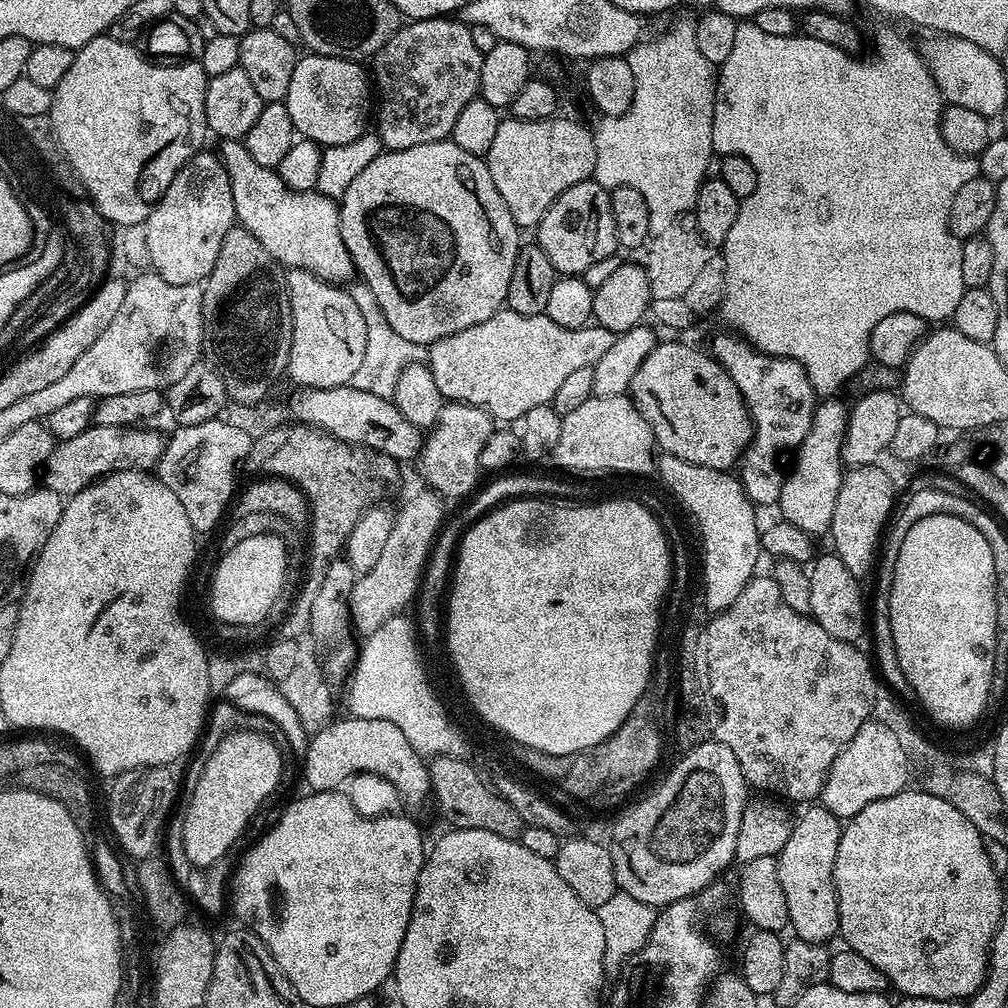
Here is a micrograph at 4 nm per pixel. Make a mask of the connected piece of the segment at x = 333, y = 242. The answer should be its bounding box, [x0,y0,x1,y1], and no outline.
[218,139,354,286]

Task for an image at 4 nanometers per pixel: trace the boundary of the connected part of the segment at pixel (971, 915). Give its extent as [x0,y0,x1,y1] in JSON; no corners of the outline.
[834,790,1006,1002]

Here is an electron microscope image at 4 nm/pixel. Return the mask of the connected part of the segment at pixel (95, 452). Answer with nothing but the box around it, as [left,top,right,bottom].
[43,423,166,498]

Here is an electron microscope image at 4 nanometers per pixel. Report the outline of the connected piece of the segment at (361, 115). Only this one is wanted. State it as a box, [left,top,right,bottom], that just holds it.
[284,53,370,148]

